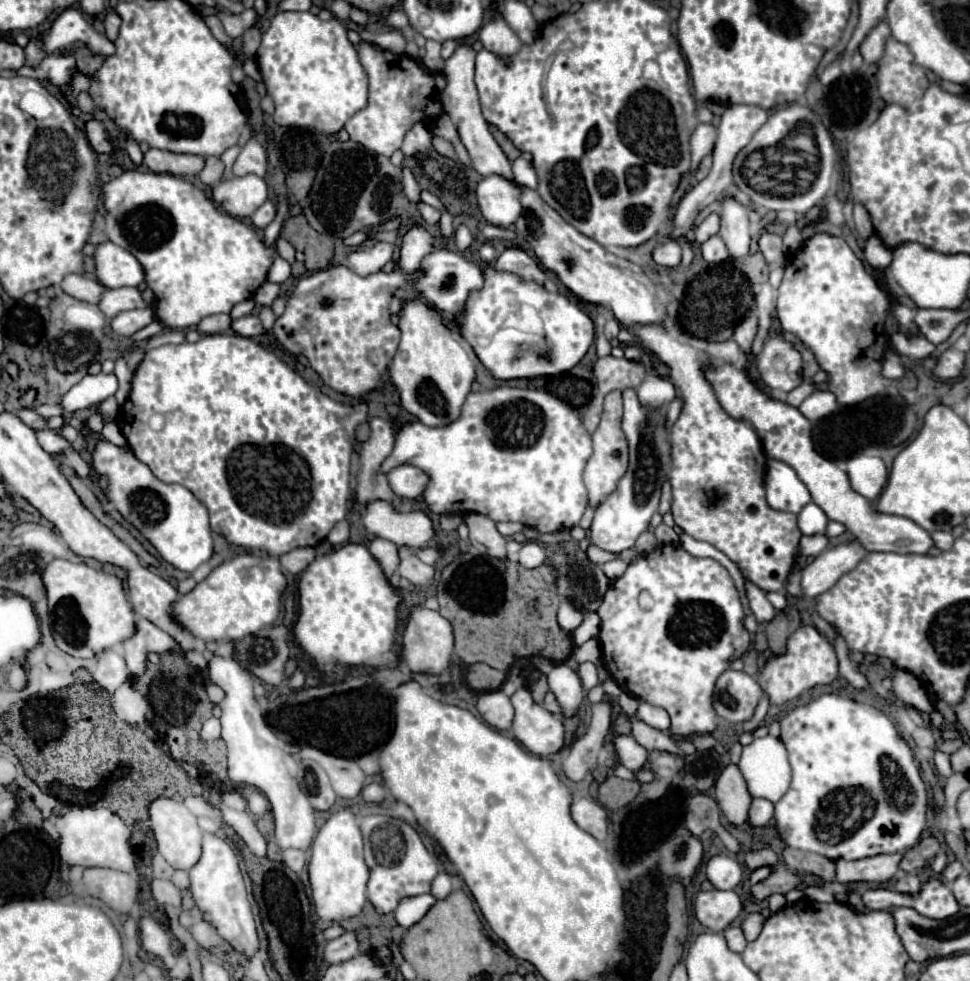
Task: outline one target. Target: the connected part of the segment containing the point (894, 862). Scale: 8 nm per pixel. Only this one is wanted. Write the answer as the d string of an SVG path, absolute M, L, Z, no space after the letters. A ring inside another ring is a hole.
M880 854L862 860L836 860L836 882L854 884L854 882L888 882L898 872L900 854Z

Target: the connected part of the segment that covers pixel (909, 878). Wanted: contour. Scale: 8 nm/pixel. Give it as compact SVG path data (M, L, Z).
M900 874L898 876L898 882L896 882L896 890L902 892L902 894L918 894L918 890L922 888L922 882L916 874Z

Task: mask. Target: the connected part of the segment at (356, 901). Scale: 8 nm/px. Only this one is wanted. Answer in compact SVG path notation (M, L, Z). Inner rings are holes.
M350 808L332 812L330 818L324 822L324 826L318 830L318 836L314 838L312 844L312 858L308 872L310 872L314 906L322 920L350 918L362 910L366 902L366 884L370 870L362 854L362 832Z

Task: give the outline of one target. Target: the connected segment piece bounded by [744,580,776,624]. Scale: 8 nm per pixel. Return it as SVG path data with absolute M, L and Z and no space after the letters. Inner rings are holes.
M746 580L744 586L746 586L746 598L748 598L748 604L750 604L750 610L752 610L752 614L756 616L756 620L758 620L760 624L772 620L774 614L776 614L776 610L774 610L774 606L768 602L766 592L760 590L760 588L758 588L754 582L750 582L750 580Z

